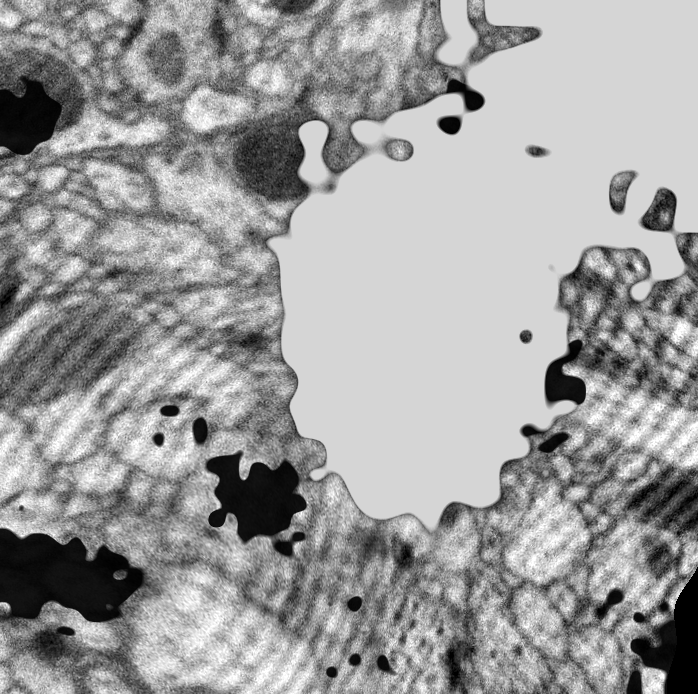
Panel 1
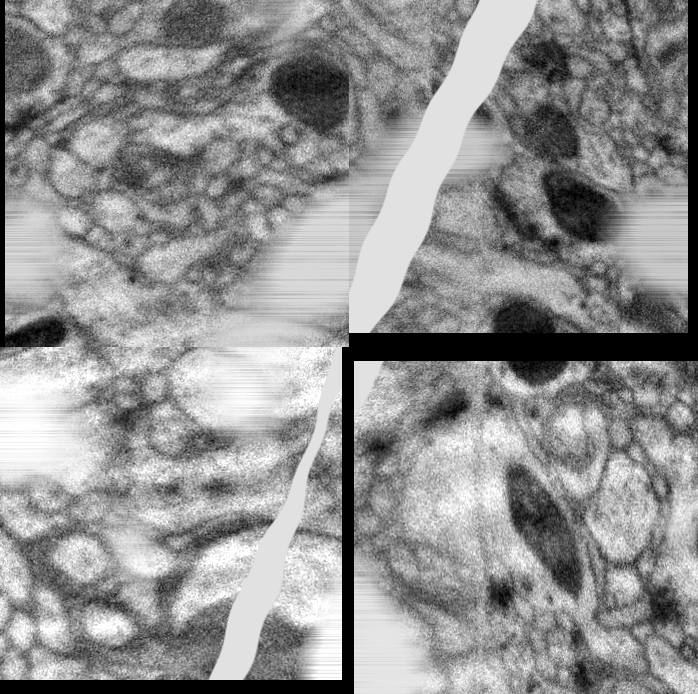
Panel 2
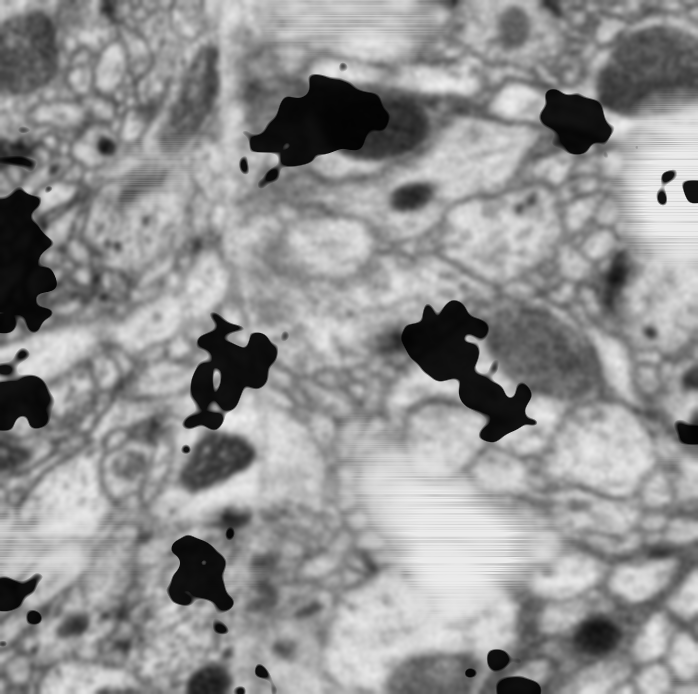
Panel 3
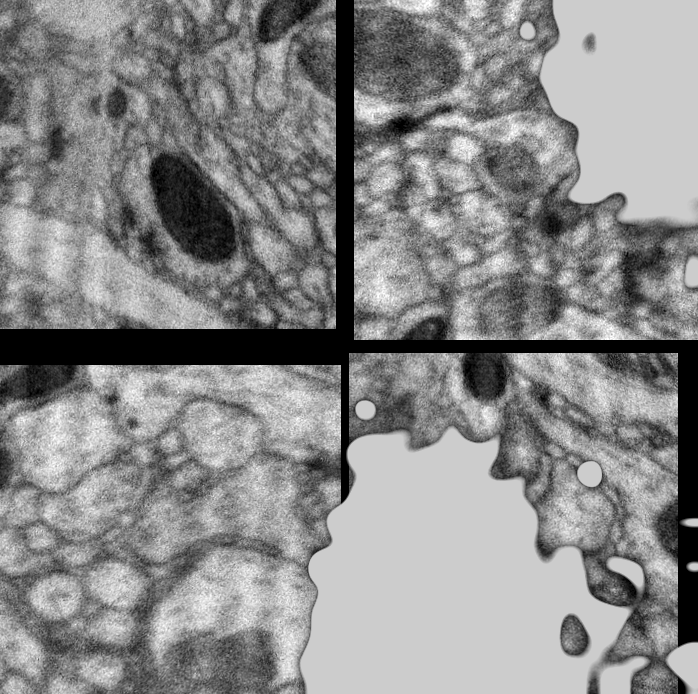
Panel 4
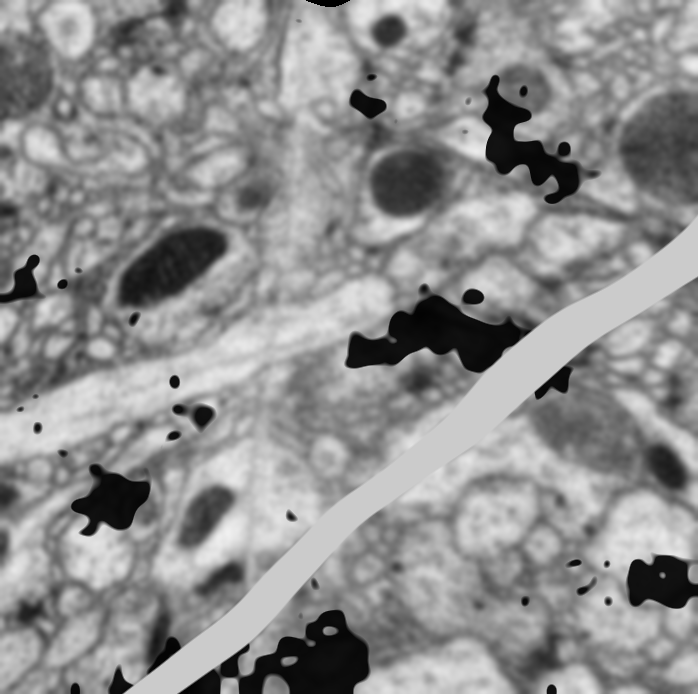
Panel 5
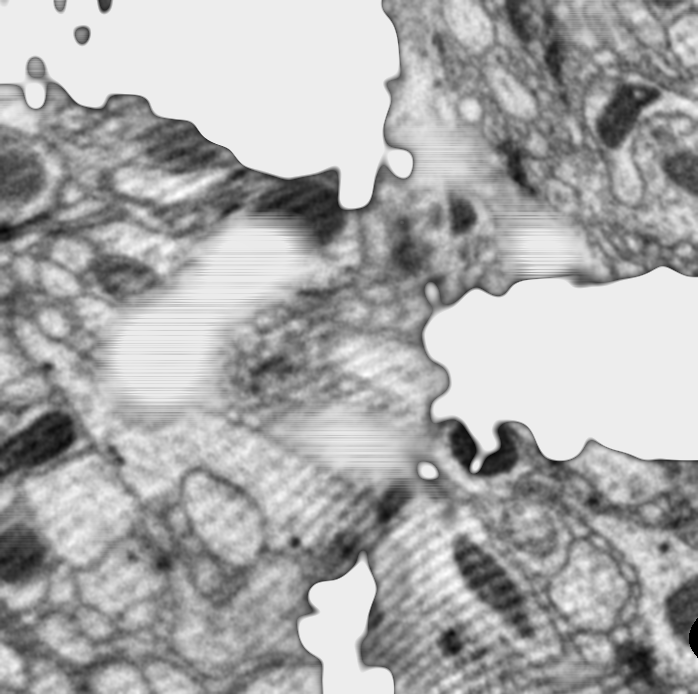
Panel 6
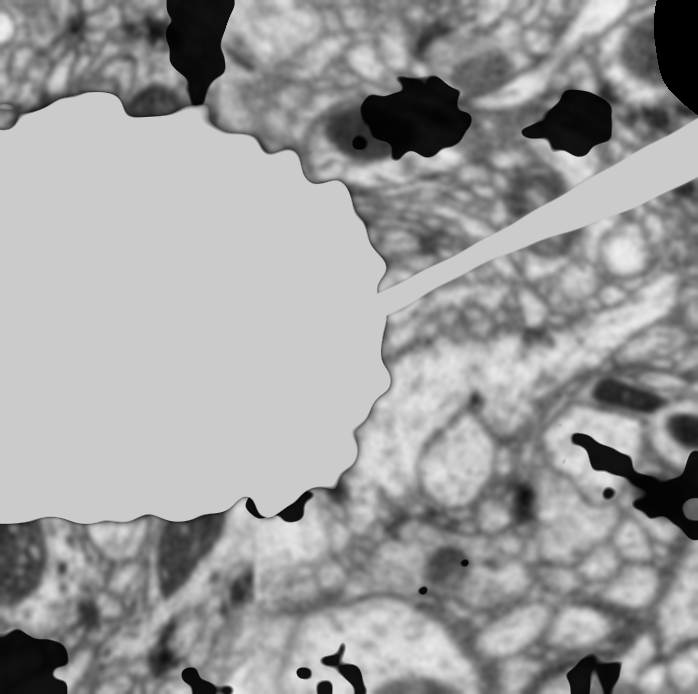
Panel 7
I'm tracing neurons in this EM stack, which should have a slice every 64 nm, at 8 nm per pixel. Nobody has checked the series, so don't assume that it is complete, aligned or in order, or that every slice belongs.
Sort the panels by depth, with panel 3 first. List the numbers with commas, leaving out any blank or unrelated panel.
3, 1, 5, 4, 6, 2, 7

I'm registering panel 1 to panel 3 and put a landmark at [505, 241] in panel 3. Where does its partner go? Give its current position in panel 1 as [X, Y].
[146, 258]

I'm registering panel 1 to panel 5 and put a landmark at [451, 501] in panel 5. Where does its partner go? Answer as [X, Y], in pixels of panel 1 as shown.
[213, 417]

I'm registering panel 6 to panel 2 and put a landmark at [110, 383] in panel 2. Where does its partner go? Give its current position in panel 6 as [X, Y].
[137, 510]

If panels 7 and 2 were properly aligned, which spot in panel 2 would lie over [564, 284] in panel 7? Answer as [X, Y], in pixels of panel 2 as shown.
[132, 227]

